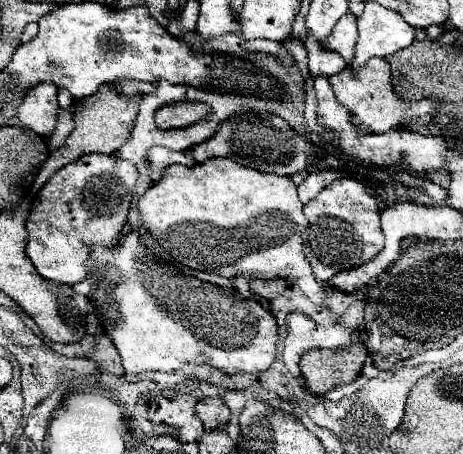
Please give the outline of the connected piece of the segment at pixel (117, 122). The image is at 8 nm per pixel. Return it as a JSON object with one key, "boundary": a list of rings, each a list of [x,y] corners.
{"boundary":[[[103,84],[93,96],[87,96],[81,102],[83,102],[83,108],[77,110],[77,114],[75,114],[73,132],[67,136],[67,140],[61,148],[51,152],[51,156],[47,158],[47,162],[41,166],[39,174],[35,176],[35,182],[33,182],[33,188],[31,188],[33,196],[53,176],[53,172],[63,168],[65,164],[71,164],[73,160],[77,160],[85,154],[93,154],[93,152],[97,152],[97,154],[115,154],[125,144],[125,140],[131,136],[131,128],[133,128],[137,110],[139,110],[141,96],[135,96],[135,98],[127,100],[127,98],[119,96],[117,92],[111,92],[109,84]]]}

